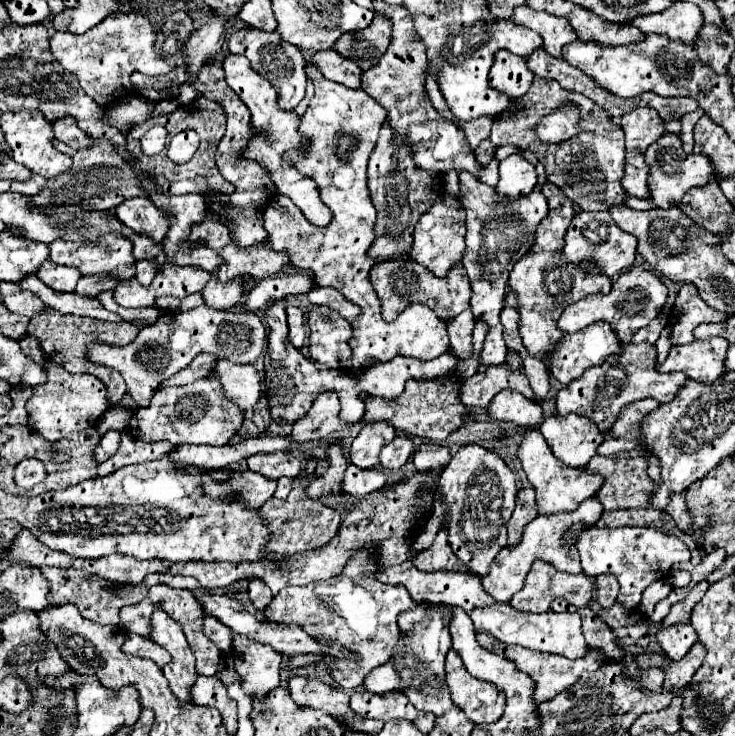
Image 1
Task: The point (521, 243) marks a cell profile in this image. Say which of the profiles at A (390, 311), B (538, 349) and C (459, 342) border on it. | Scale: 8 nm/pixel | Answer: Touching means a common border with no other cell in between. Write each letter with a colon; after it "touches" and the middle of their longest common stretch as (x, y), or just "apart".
A: touches (469, 283)
B: touches (513, 266)
C: touches (472, 313)

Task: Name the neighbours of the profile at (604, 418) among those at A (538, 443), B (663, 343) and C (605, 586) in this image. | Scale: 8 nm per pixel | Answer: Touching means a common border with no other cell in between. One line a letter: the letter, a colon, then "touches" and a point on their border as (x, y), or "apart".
A: apart
B: touches (656, 352)
C: apart

